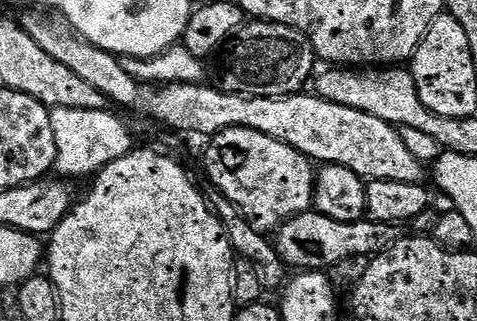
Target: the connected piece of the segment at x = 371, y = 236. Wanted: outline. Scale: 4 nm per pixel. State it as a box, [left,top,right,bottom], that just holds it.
[273,212,401,272]

